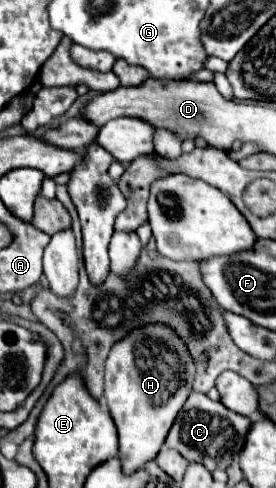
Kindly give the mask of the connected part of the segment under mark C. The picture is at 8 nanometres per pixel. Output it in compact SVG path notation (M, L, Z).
M190 392L186 404L182 406L182 412L174 420L174 426L172 426L164 446L180 452L188 462L198 462L198 464L206 466L208 472L226 470L230 466L230 462L226 462L224 454L242 452L250 424L252 424L250 418L228 410L222 402L214 402L202 392Z

